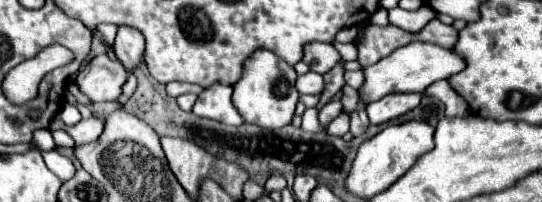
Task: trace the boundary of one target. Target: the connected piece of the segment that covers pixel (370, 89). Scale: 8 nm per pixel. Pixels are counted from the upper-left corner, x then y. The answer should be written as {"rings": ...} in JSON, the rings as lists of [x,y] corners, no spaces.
{"rings":[[[411,42],[409,46],[401,46],[391,56],[365,68],[365,84],[359,90],[359,96],[365,104],[369,104],[393,92],[425,92],[425,88],[433,82],[447,80],[463,68],[465,62],[461,62],[461,56],[457,52],[431,42]]]}

